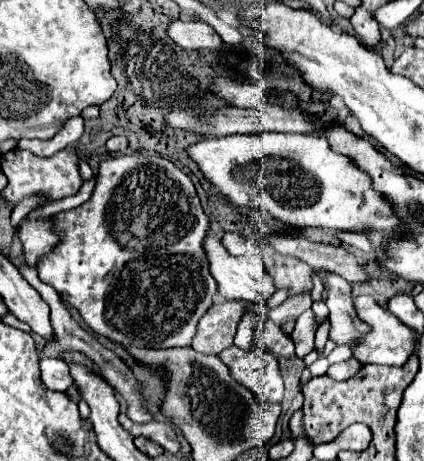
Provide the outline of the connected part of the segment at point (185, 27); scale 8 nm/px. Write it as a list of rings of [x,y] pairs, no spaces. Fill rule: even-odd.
[[[175,20],[169,26],[169,36],[185,50],[213,50],[221,48],[221,36],[205,22],[181,22]]]

